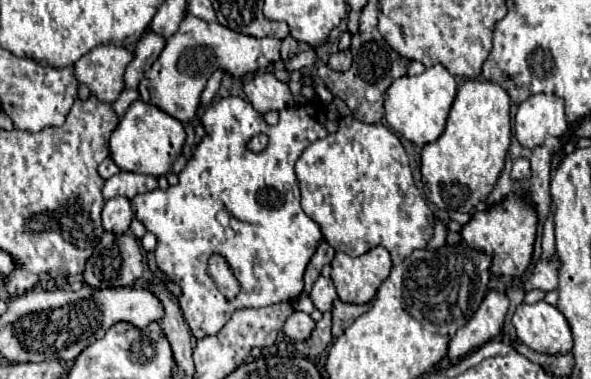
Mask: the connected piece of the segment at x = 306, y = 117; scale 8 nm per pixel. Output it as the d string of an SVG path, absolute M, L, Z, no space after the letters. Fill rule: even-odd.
M227 97L213 103L201 117L201 123L207 133L197 145L193 159L189 159L187 167L181 171L179 183L167 191L157 189L133 199L135 217L145 225L147 231L155 233L157 237L157 247L153 251L157 267L181 287L177 301L197 339L215 335L231 317L233 307L235 311L245 307L267 307L273 303L293 301L301 295L303 271L309 263L309 257L313 257L313 249L317 249L319 241L323 239L323 233L319 225L301 209L299 185L293 167L311 141L329 135L325 119L309 105L287 107L279 113L277 125L267 125L263 115L257 113L249 101L239 97ZM257 133L265 133L269 137L269 143L261 153L247 149L249 139ZM211 253L221 253L227 257L227 261L233 263L237 279L241 281L241 293L235 297L235 301L227 301L217 291L213 279L207 275L207 259Z

